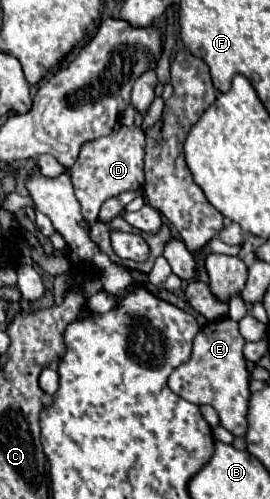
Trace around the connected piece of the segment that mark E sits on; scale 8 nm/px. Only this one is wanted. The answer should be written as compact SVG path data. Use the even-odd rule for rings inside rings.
M231 318L209 322L193 340L191 360L177 366L169 376L169 388L193 404L211 404L219 414L219 424L233 436L245 436L249 410L249 370L243 356L245 338Z

